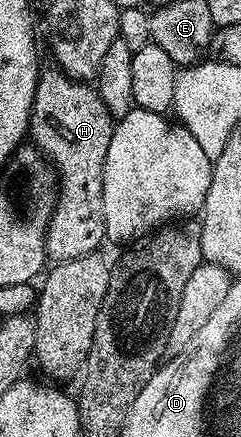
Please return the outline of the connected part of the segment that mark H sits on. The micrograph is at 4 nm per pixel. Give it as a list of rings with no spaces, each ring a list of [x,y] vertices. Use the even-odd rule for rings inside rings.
[[[56,66],[40,69],[33,109],[29,112],[28,135],[31,140],[33,136],[32,143],[45,153],[49,163],[53,165],[59,181],[57,211],[53,213],[45,239],[46,253],[54,261],[83,258],[87,254],[98,251],[102,247],[100,244],[106,243],[103,194],[107,190],[107,165],[114,127],[115,118],[107,110],[103,98],[92,83],[73,80]]]

